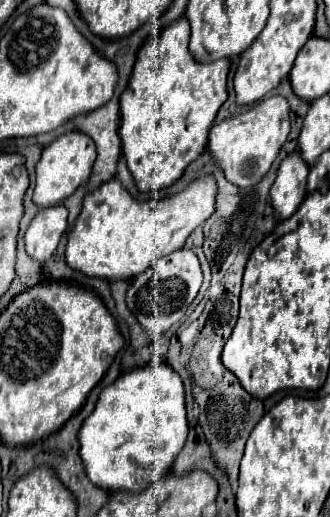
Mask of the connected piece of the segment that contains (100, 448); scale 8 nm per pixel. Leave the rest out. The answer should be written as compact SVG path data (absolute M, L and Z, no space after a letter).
M156 363L138 367L130 373L120 375L112 385L108 385L94 407L94 411L84 419L78 441L80 441L80 457L84 461L84 469L94 485L100 489L126 491L126 493L140 493L152 481L158 481L166 475L176 455L182 451L188 437L188 421L186 421L186 401L184 401L184 385L180 375L168 363Z

